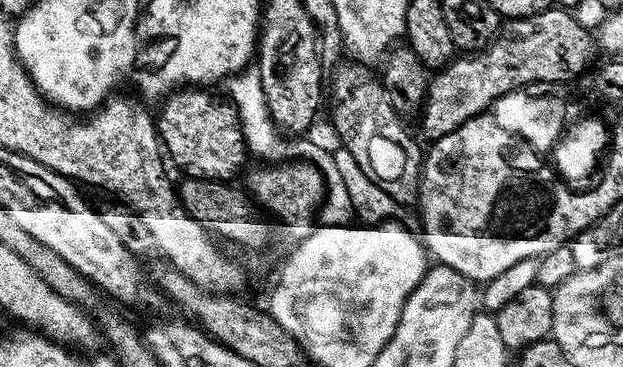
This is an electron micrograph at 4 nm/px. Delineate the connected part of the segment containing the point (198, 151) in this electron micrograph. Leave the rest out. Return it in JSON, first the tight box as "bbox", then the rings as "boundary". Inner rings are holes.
{"bbox":[157,89,247,181],"boundary":[[[177,89],[160,104],[157,133],[166,156],[190,179],[233,181],[245,163],[247,148],[241,118],[228,98],[220,99],[209,89]]]}

